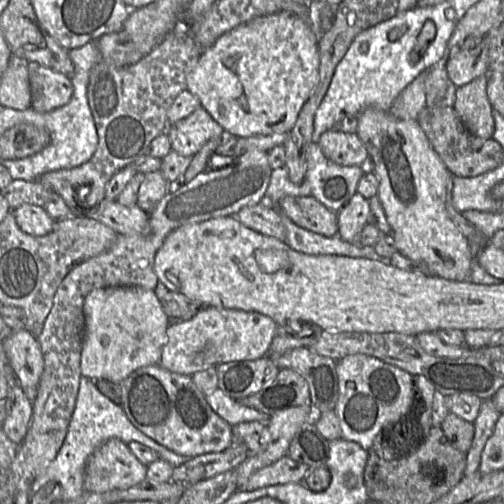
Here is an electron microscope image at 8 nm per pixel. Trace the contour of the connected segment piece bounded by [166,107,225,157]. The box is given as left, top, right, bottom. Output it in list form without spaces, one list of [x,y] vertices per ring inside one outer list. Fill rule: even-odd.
[[[202,107],[189,116],[169,125],[166,133],[171,150],[182,156],[192,157],[208,141],[223,137],[223,128]]]

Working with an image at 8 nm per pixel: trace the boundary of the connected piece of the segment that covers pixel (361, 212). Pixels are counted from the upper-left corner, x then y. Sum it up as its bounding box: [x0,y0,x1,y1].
[337,191,369,244]

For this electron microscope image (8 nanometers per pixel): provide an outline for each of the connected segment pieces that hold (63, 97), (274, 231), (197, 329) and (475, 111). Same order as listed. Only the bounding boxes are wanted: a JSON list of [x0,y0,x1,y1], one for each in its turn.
[[27,62,73,113],[235,202,286,241],[159,307,277,376],[452,76,495,139]]

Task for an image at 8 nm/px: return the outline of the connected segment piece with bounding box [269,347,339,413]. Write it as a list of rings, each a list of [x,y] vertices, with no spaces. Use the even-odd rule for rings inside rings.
[[[298,347],[278,356],[269,356],[279,369],[291,369],[300,374],[308,384],[311,405],[320,412],[333,411],[339,397],[336,361],[314,353],[309,347]]]

